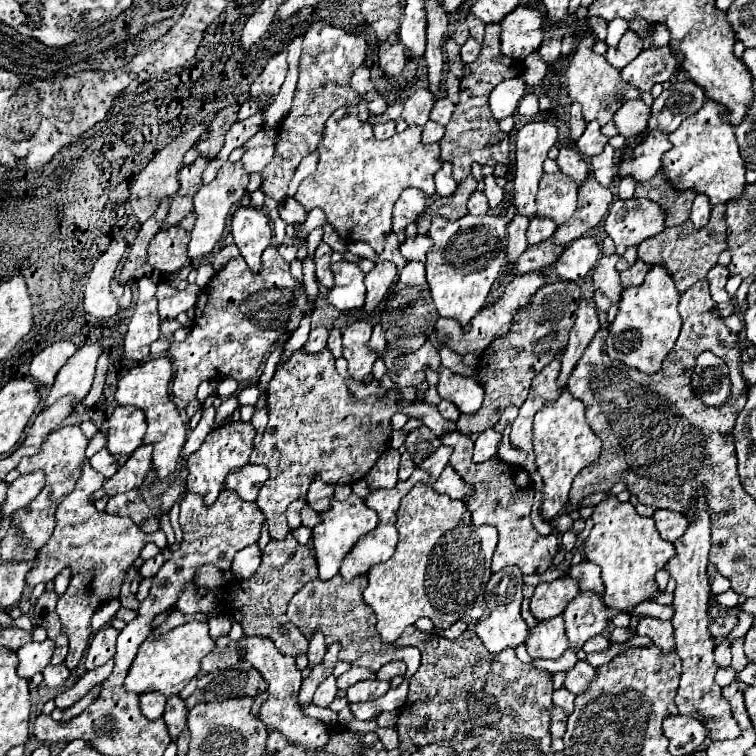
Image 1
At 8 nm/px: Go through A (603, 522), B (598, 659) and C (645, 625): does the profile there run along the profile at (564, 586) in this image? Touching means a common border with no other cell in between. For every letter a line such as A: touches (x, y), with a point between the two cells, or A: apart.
A: apart
B: apart
C: apart

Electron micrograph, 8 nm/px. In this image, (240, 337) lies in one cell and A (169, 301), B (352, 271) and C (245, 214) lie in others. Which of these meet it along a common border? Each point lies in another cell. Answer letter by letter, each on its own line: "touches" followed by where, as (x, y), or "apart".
A: touches (198, 298)
B: apart
C: touches (261, 261)

